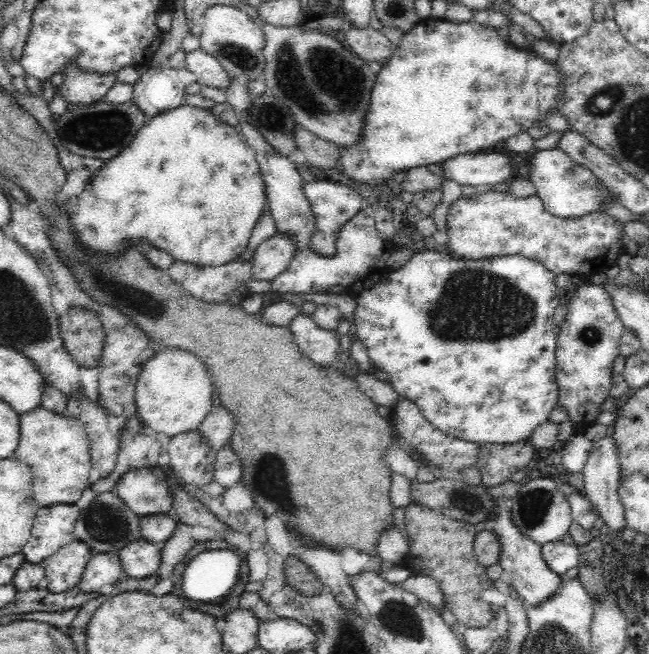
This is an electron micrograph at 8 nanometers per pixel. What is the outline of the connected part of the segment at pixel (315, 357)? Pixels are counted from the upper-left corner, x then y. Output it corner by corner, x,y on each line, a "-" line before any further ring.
296,313
288,324
294,343
305,356
316,364
335,365
342,350
338,342
339,333
324,330
312,320
311,314

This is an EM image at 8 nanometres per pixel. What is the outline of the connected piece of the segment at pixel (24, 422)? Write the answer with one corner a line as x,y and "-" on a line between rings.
34,408
20,415
20,446
14,458
34,472
34,500
46,508
52,504
74,505
82,492
91,486
92,474
89,438
84,425
66,413
56,413
46,408

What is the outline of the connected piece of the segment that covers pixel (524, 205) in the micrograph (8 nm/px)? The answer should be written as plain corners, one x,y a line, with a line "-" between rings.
490,188
480,189
474,195
460,195
449,204
446,217
447,246
453,254
464,260
500,258
500,256
520,255
542,263
555,277
569,274
587,279
615,266
620,256
626,252
622,232
623,222
610,214
588,214
584,218
556,218
545,208
538,195
520,198
505,191

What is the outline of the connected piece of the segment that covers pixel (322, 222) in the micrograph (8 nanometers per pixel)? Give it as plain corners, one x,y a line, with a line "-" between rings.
320,176
315,181
303,182
303,195
311,206
311,211
318,221
318,230
312,236
311,248
320,255
331,255
335,247
335,238
343,224
354,216
354,213
369,200
364,200
358,191
346,185
335,182
333,179

